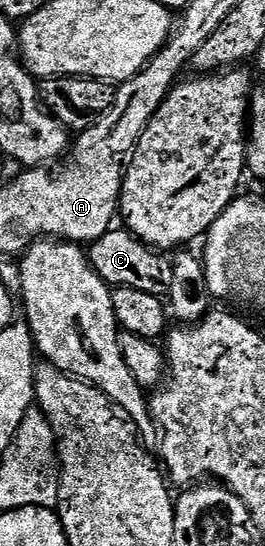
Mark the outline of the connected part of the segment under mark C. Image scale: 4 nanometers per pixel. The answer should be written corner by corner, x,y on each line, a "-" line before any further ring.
112,227
104,237
90,242
89,258
93,271
111,289
132,289
146,291
148,295
166,298
173,286
174,267
170,256
149,248
143,241
136,239
123,227

